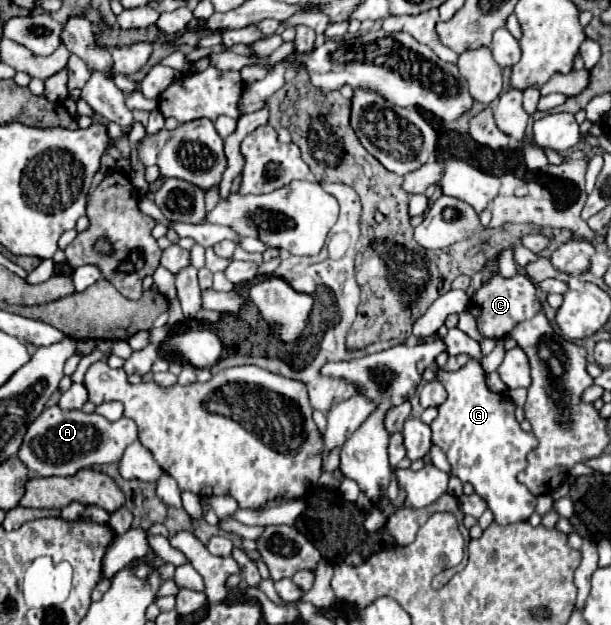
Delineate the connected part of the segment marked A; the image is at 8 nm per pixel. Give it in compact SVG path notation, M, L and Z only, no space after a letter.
M50 406L28 426L18 458L36 476L72 476L80 468L118 462L136 436L136 424L128 418L110 422L96 412L84 414L82 410L60 410L58 406Z

